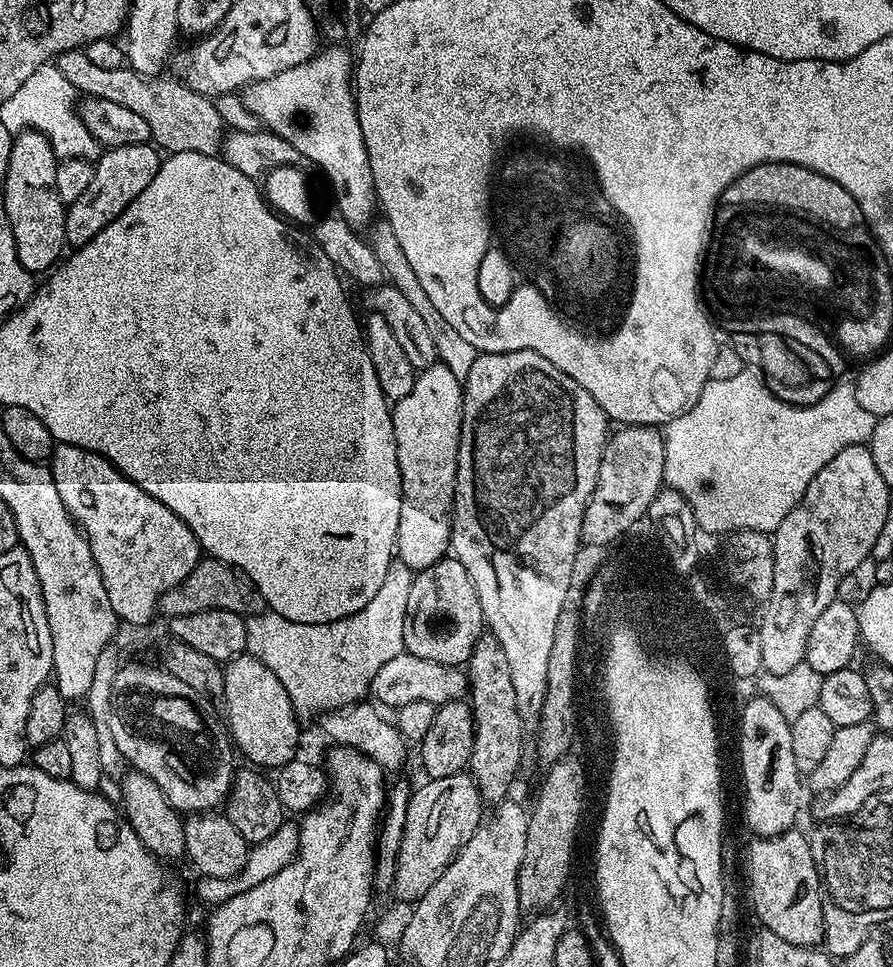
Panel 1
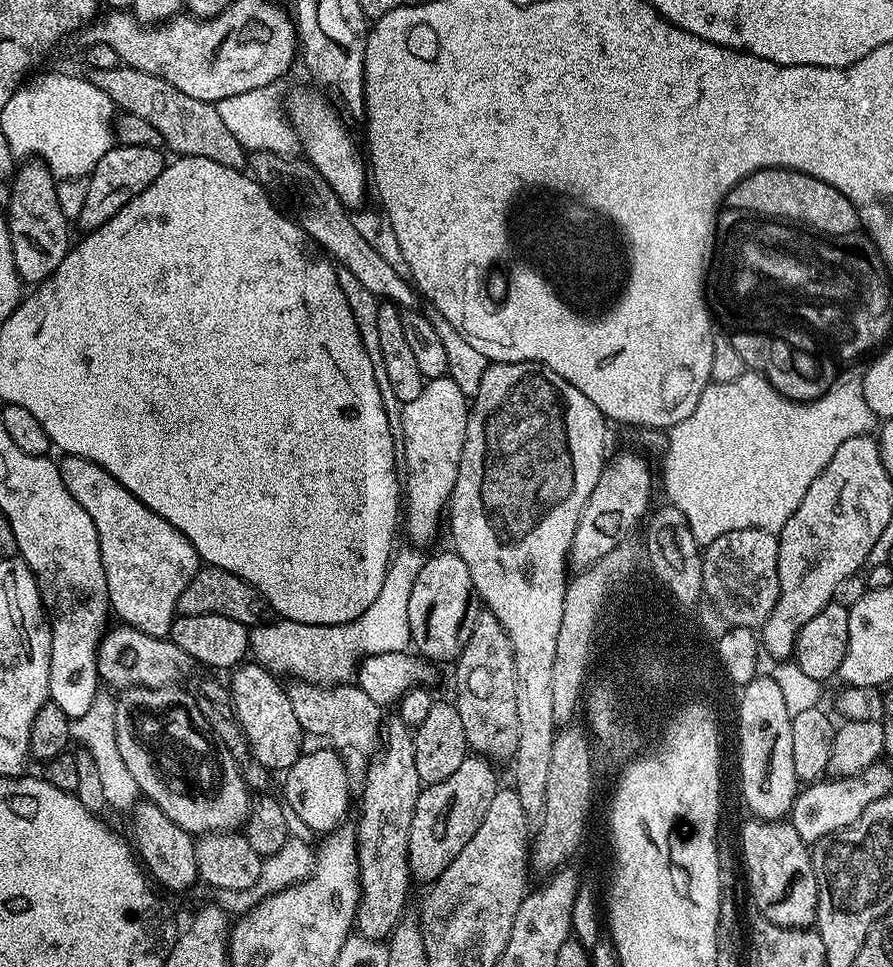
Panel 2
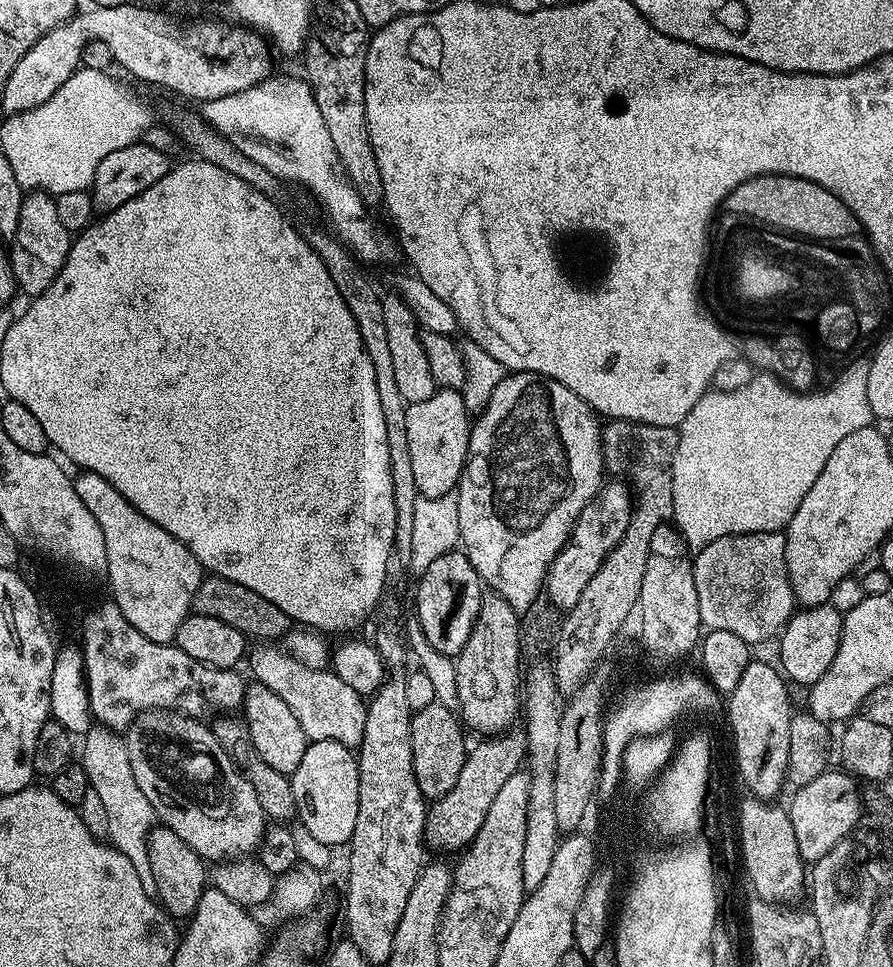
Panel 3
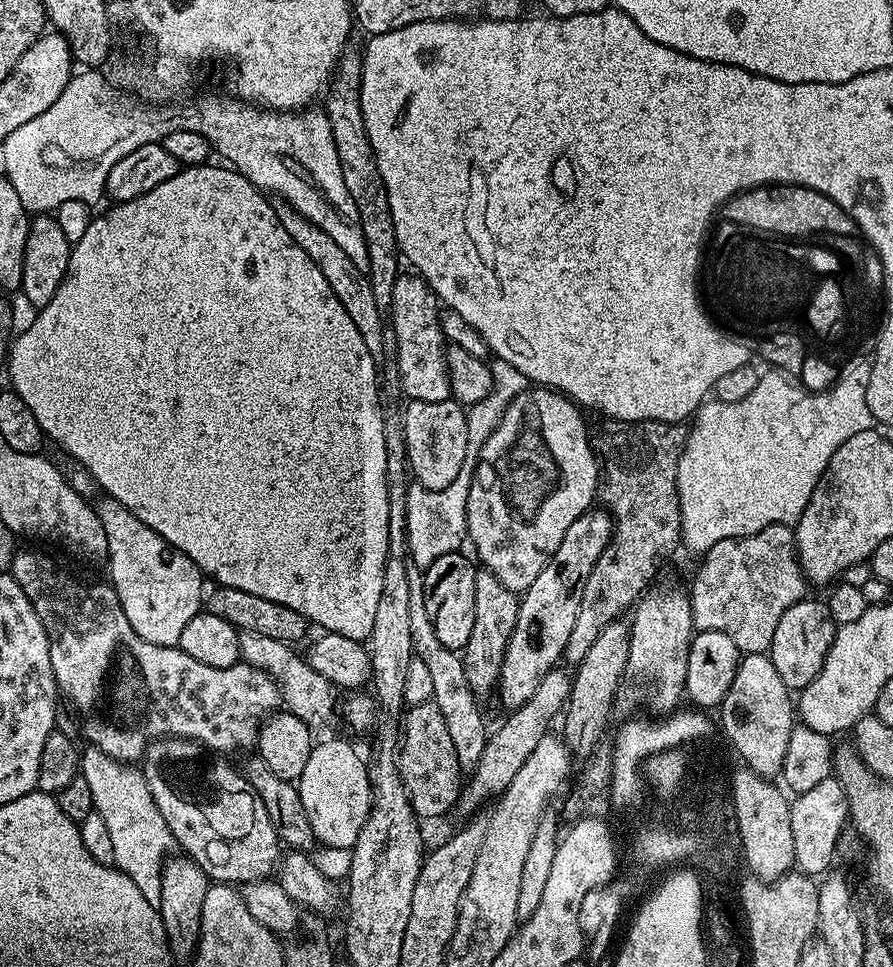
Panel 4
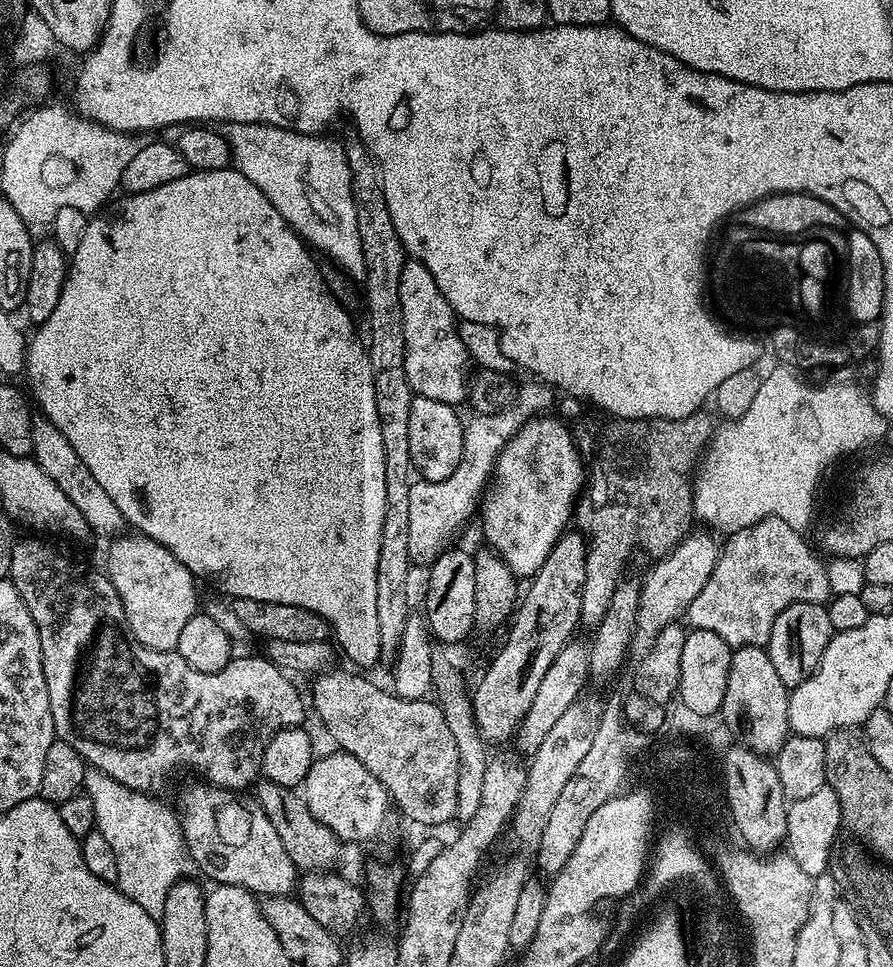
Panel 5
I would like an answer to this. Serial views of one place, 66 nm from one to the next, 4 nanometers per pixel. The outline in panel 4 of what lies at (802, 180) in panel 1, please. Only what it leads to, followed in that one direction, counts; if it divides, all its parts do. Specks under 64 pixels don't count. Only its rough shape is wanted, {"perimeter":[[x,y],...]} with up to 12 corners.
{"perimeter":[[799,184],[764,185],[721,211],[780,232],[859,231],[833,199]]}

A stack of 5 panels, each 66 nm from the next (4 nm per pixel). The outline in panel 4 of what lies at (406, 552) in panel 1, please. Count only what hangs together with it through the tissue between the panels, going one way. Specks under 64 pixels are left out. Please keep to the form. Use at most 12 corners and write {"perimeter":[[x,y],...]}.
{"perimeter":[[455,399],[408,400],[408,466],[446,490],[469,463],[468,417]]}

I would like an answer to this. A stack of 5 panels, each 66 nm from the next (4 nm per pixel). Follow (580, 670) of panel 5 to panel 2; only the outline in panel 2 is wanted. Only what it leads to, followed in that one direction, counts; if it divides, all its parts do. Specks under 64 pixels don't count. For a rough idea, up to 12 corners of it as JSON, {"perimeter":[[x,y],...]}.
{"perimeter":[[475,754],[421,787],[410,824],[413,881],[462,854],[498,790]]}

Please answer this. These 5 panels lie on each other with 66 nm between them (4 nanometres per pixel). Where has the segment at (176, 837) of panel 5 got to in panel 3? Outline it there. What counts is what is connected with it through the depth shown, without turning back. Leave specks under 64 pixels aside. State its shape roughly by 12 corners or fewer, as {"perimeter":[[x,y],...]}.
{"perimeter":[[96,726],[83,737],[88,787],[107,839],[146,889],[156,811],[134,782],[127,743]]}

